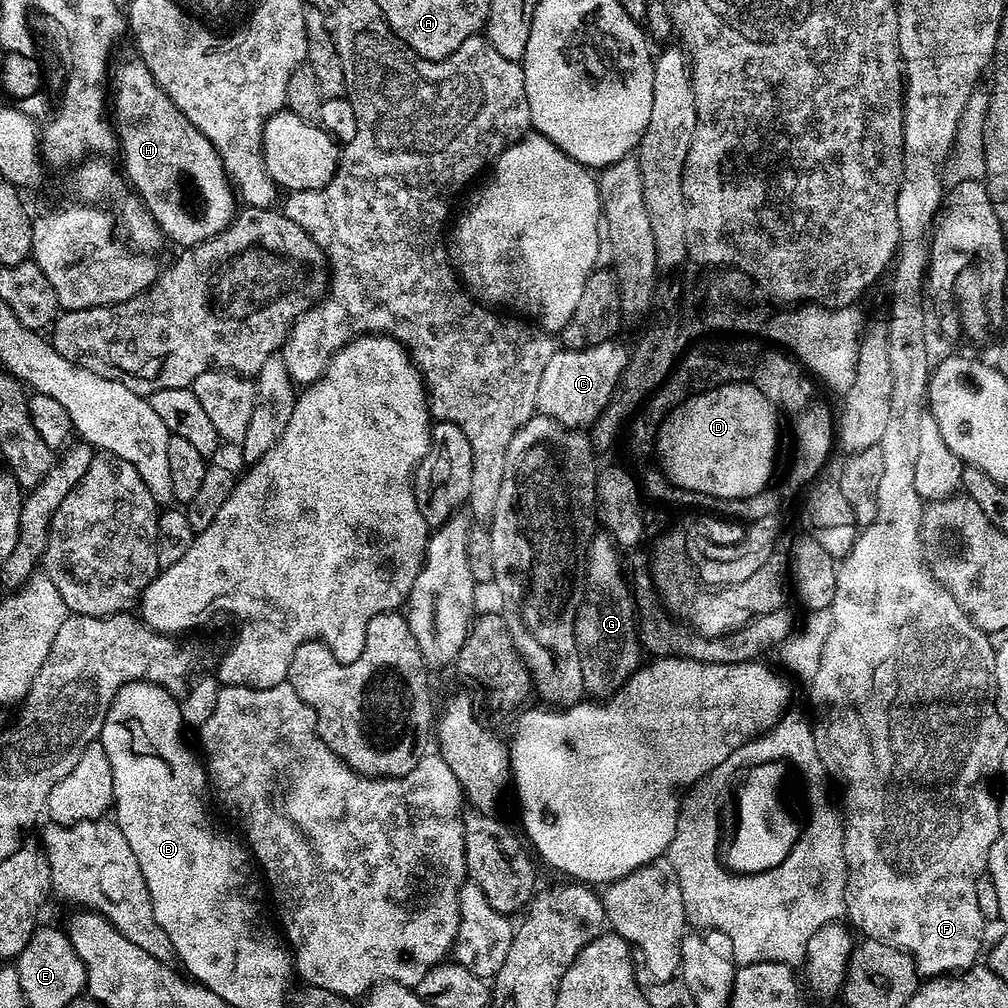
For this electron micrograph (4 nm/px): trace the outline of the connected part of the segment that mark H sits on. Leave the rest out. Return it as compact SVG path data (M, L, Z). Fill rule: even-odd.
M139 59L128 60L117 68L115 65L110 76L110 116L114 121L118 153L124 159L124 168L128 171L127 183L134 189L135 195L144 201L149 214L155 218L156 225L167 239L169 236L179 246L191 246L214 238L228 228L238 211L238 200L224 172L220 153L176 109L168 95L156 85L150 70Z

